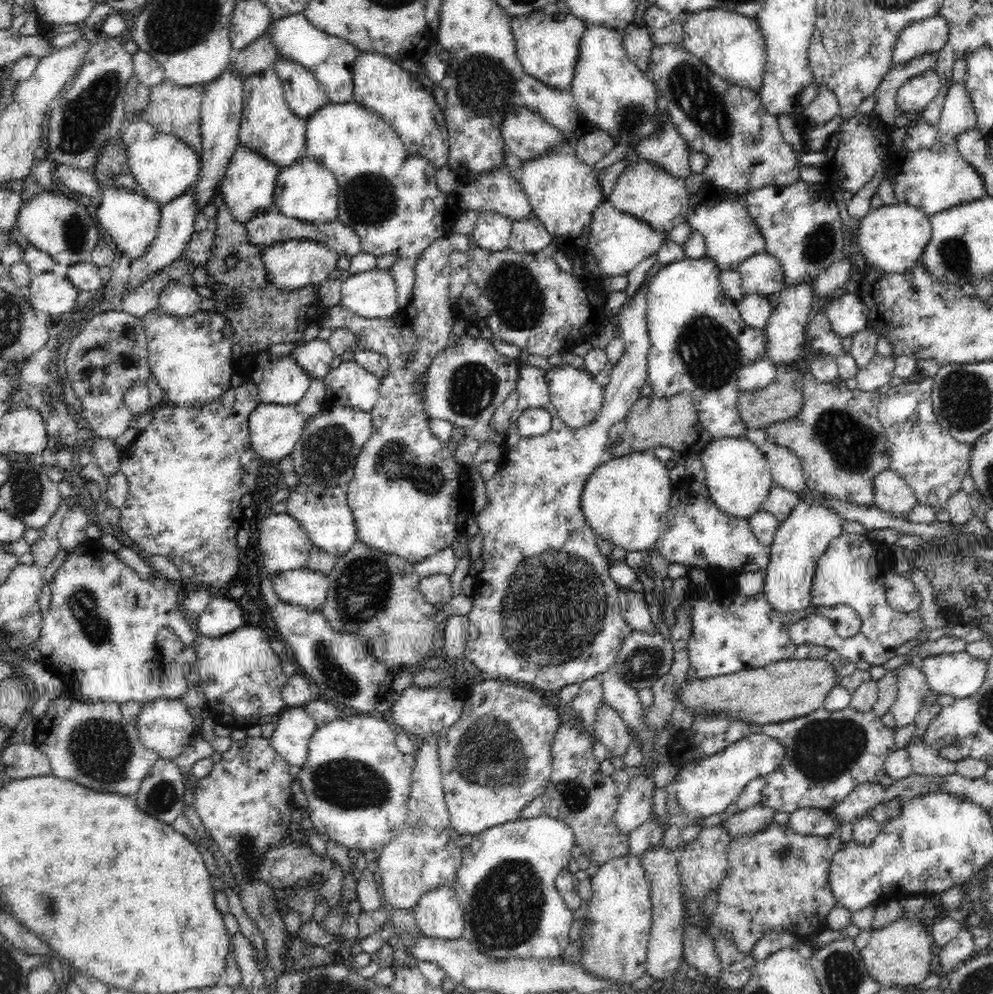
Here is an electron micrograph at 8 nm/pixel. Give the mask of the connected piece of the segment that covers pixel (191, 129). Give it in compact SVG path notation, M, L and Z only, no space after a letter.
M162 81L150 91L149 103L145 108L147 119L156 130L167 135L174 135L189 144L190 149L200 157L203 154L201 133L201 100L205 91L204 84L181 87L170 81Z

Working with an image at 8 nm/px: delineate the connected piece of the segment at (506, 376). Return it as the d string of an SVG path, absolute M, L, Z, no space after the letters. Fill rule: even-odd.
M462 334L453 344L444 348L435 360L430 364L427 373L427 384L424 386L423 398L425 401L426 413L432 419L448 420L454 427L463 428L465 436L472 436L480 442L494 441L501 446L507 441L507 436L501 436L491 429L494 412L498 409L510 394L517 391L519 369L522 363L520 360L508 358L499 354L488 339L474 338Z

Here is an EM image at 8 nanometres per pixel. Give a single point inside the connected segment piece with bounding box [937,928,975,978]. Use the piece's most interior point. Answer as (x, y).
(957, 951)

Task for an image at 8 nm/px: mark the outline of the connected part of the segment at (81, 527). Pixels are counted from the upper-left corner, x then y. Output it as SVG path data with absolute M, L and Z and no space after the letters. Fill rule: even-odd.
M74 506L72 510L68 510L58 531L60 549L70 552L88 540L86 538L88 524L90 524L88 516L81 506Z

